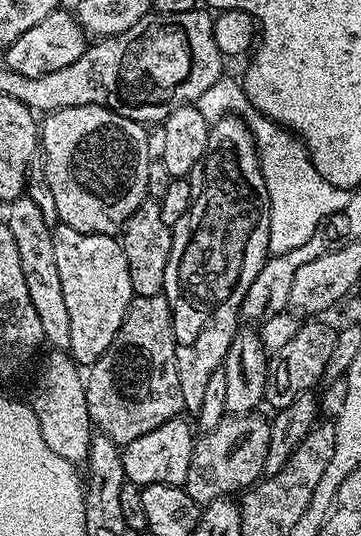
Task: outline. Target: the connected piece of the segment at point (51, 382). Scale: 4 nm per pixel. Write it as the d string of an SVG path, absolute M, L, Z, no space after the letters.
M54 349L48 354L28 397L28 404L36 411L46 445L60 457L78 465L87 460L94 425L86 405L86 381L79 364L65 350Z

